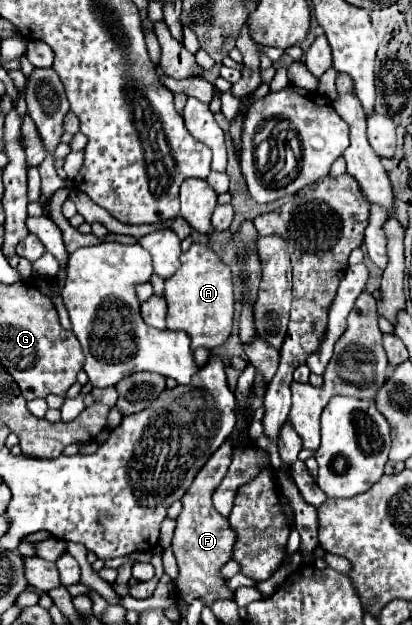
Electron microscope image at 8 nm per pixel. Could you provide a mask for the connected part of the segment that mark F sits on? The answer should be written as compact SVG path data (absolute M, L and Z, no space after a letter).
M226 440L212 458L202 466L202 470L196 474L192 486L188 488L186 496L182 498L182 512L176 520L176 530L172 538L172 552L178 560L178 580L176 580L176 596L182 596L186 602L192 598L202 598L204 606L210 606L216 598L232 598L234 592L224 586L224 578L220 578L220 568L230 560L232 556L232 542L234 534L228 524L228 520L216 512L212 506L212 490L220 484L224 478L230 462L232 462L232 442Z

